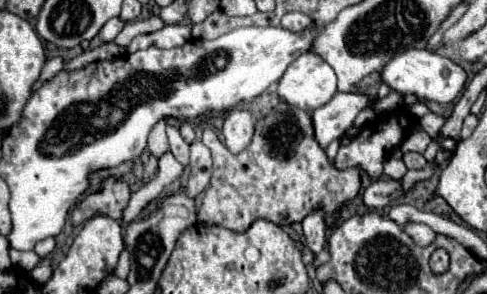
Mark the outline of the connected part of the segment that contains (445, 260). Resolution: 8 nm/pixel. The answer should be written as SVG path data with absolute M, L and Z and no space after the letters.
M436 249L430 259L429 264L432 269L432 272L436 275L442 274L449 268L450 258L448 253L442 249Z

